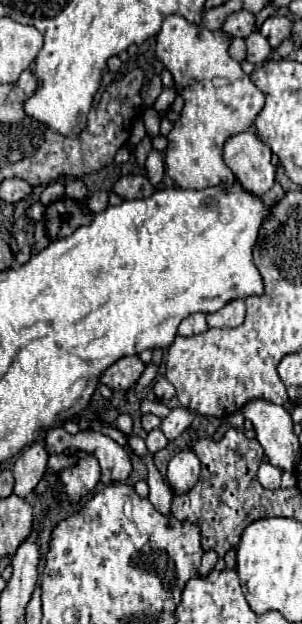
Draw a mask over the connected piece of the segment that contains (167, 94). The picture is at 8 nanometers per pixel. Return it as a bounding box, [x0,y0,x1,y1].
[154,88,178,114]

